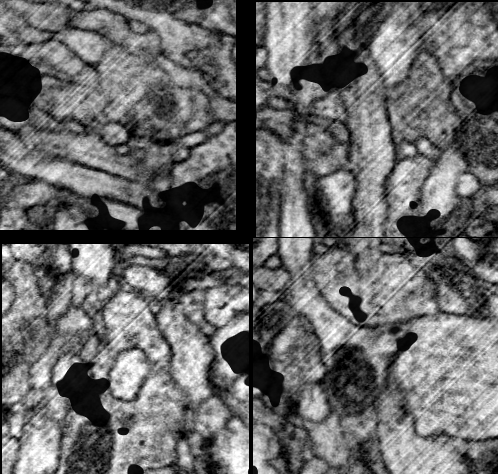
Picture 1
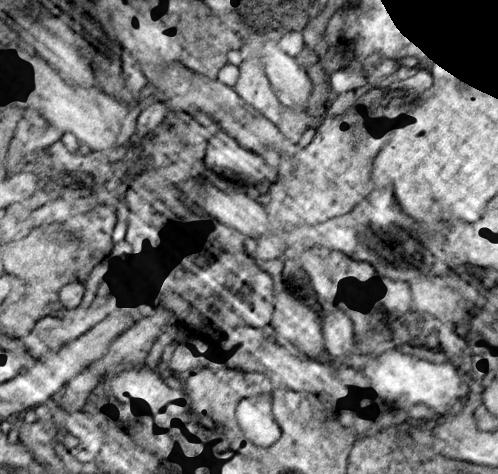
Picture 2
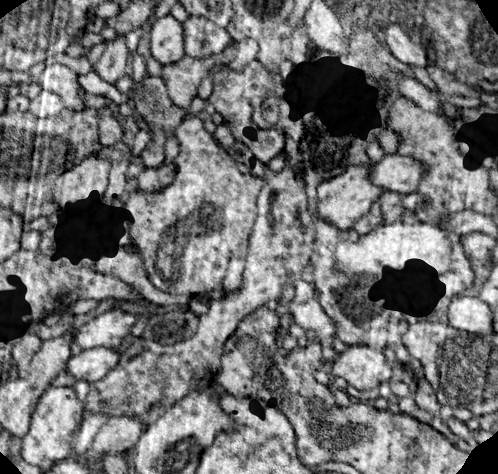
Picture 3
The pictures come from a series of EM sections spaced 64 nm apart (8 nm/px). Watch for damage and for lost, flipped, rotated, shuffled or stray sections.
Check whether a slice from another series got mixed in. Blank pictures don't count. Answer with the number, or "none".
none

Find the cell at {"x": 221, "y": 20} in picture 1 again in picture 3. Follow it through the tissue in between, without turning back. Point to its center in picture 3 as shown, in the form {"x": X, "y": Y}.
{"x": 453, "y": 182}

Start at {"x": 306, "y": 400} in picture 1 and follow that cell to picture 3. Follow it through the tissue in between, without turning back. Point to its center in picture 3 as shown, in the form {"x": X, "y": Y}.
{"x": 120, "y": 432}

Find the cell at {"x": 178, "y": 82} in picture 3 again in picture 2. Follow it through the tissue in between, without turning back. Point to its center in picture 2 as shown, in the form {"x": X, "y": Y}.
{"x": 29, "y": 347}

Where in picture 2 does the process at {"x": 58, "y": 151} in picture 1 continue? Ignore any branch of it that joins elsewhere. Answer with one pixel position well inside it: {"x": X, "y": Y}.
{"x": 74, "y": 322}

